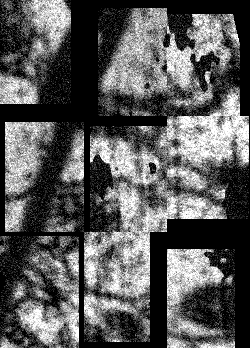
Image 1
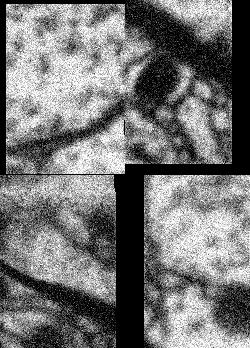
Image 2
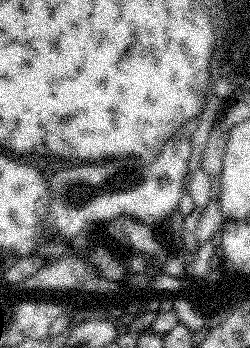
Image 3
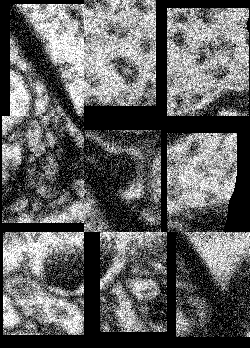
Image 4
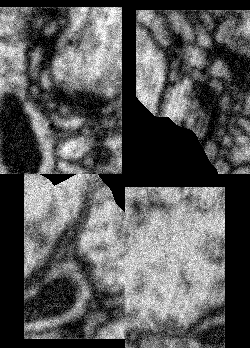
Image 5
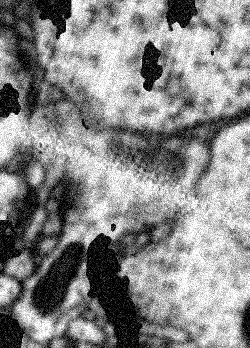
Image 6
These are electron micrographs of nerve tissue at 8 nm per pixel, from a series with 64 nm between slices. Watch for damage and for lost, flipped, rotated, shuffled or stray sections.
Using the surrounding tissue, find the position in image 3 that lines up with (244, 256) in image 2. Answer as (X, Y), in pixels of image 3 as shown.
(118, 117)

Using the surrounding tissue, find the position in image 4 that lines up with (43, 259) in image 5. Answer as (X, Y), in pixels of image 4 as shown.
(135, 136)

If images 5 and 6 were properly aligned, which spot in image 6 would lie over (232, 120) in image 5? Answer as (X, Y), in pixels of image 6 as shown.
(30, 237)

